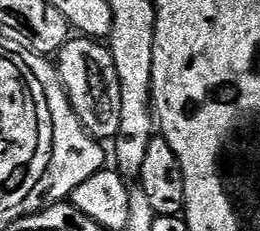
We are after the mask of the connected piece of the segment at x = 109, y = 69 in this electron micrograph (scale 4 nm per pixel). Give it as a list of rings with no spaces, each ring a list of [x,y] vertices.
[[[68,38],[66,45],[59,50],[57,70],[75,115],[91,134],[91,138],[100,141],[114,140],[121,125],[121,85],[110,50],[94,39]]]

